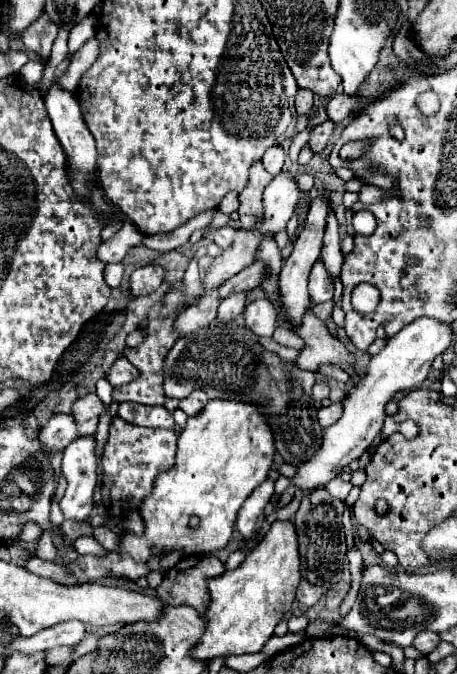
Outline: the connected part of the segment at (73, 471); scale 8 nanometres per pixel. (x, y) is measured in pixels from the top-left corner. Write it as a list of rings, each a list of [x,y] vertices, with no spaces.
[[[76,438],[66,450],[62,460],[62,474],[68,480],[68,488],[58,506],[68,520],[88,520],[94,502],[92,492],[96,486],[96,440]]]

